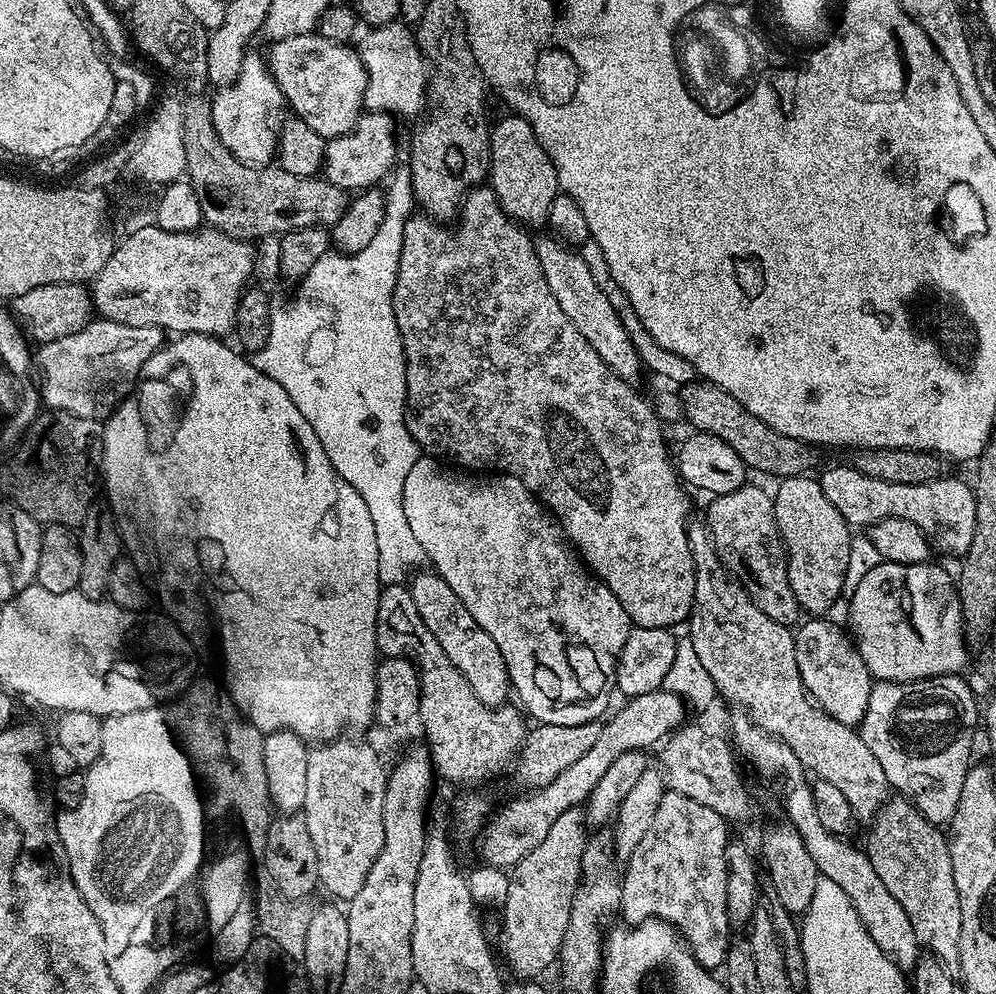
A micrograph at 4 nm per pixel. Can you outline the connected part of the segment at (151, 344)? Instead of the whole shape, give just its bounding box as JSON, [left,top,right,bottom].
[37,318,166,421]

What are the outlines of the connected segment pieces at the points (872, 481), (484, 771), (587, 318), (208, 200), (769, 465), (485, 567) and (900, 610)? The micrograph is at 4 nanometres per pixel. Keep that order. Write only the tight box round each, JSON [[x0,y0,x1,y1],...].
[[818,466,976,558],[376,583,530,786],[534,234,642,386],[182,96,350,242],[678,378,820,478],[402,455,630,726],[848,562,969,684]]

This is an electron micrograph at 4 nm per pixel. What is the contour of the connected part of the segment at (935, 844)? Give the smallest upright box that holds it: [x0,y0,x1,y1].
[866,798,962,966]

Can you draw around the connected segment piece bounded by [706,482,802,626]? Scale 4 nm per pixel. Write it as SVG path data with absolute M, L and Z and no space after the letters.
M748 482L738 490L730 490L730 494L713 495L711 499L706 523L724 567L743 584L762 614L779 624L799 625L802 609L794 590L790 590L788 555L774 518L772 496Z

